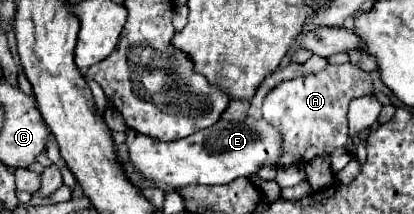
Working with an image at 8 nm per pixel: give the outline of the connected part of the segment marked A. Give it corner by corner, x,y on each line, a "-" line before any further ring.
352,63
328,65
314,75
296,77
278,83
262,105
262,117
280,131
282,153
278,165
304,165
318,155
330,155
334,149
348,143
348,103
362,95
372,95
372,79
366,71
356,69

